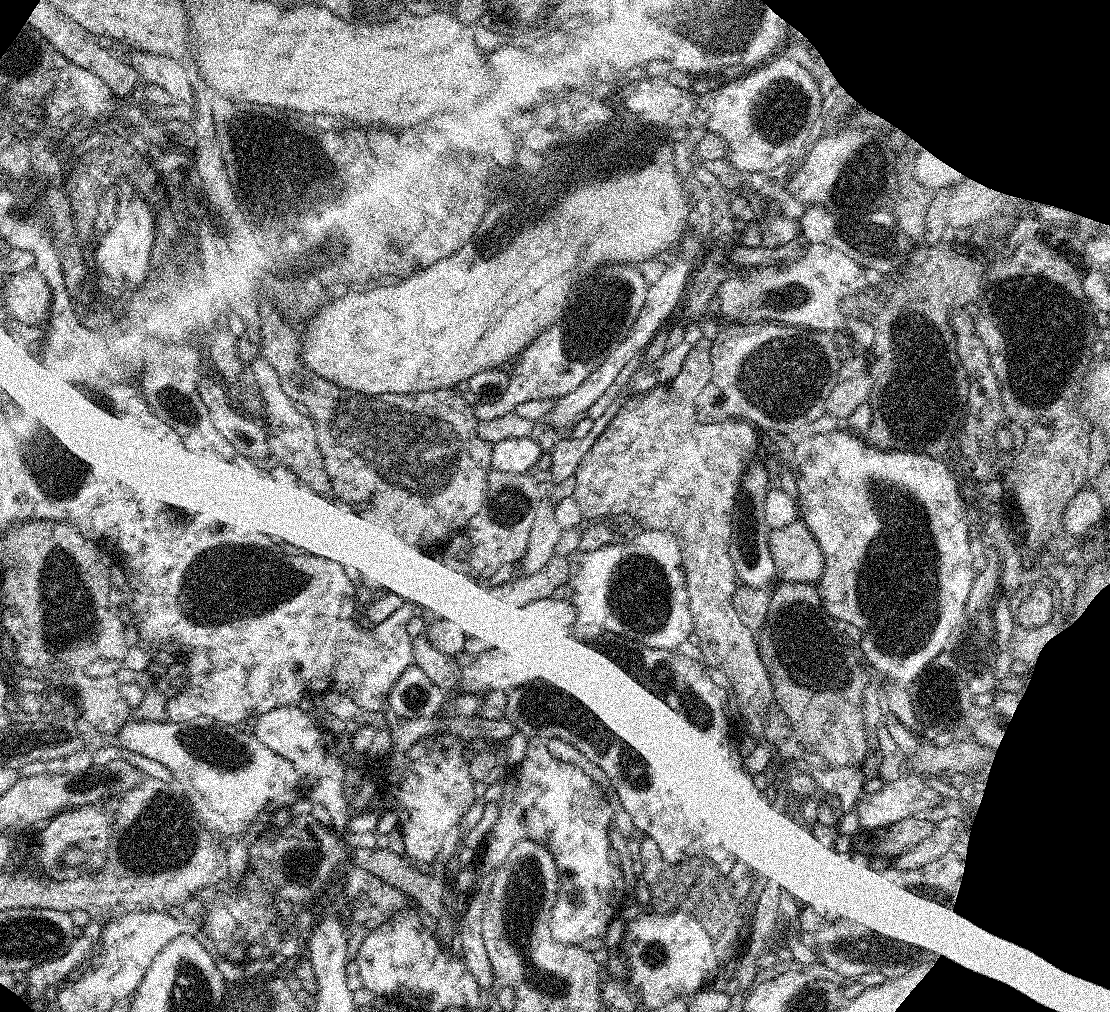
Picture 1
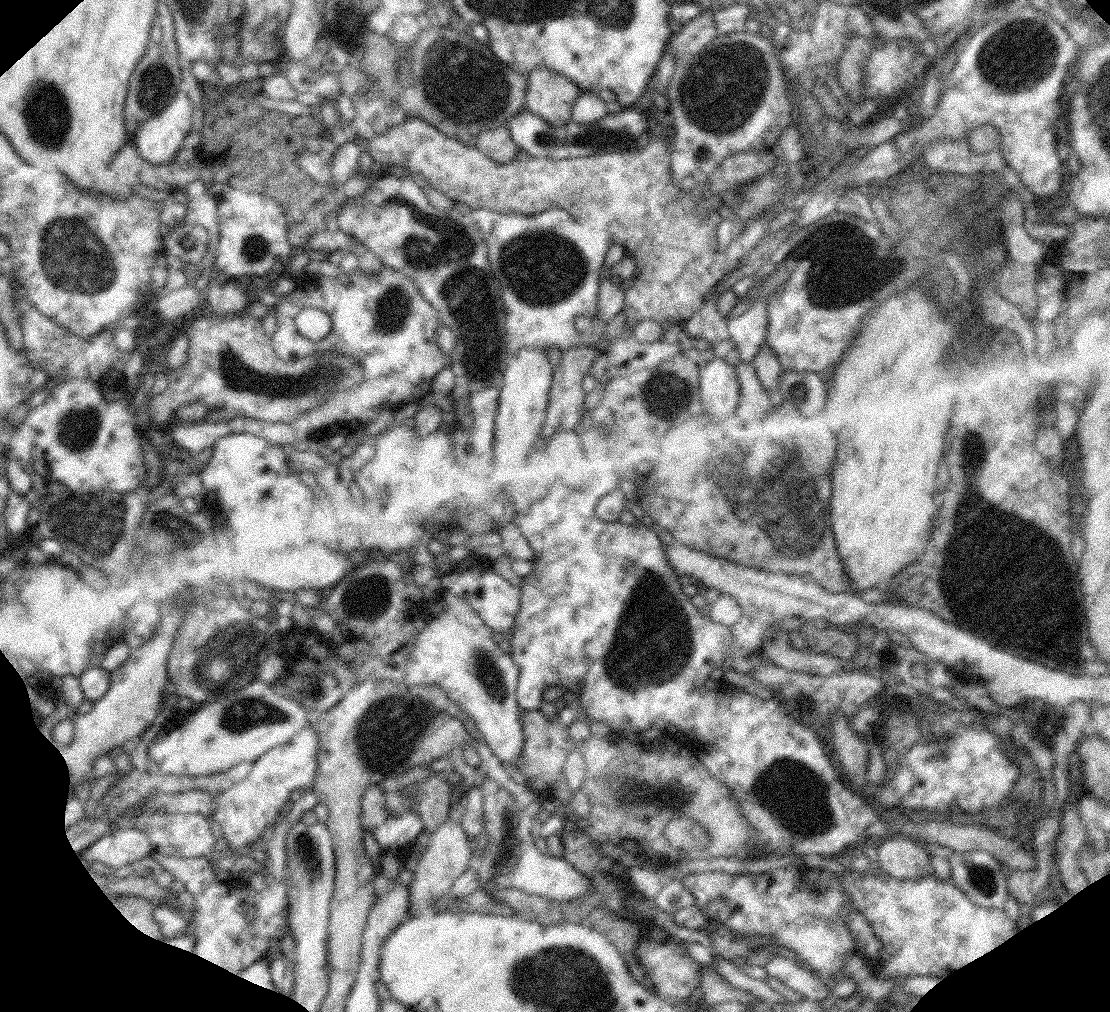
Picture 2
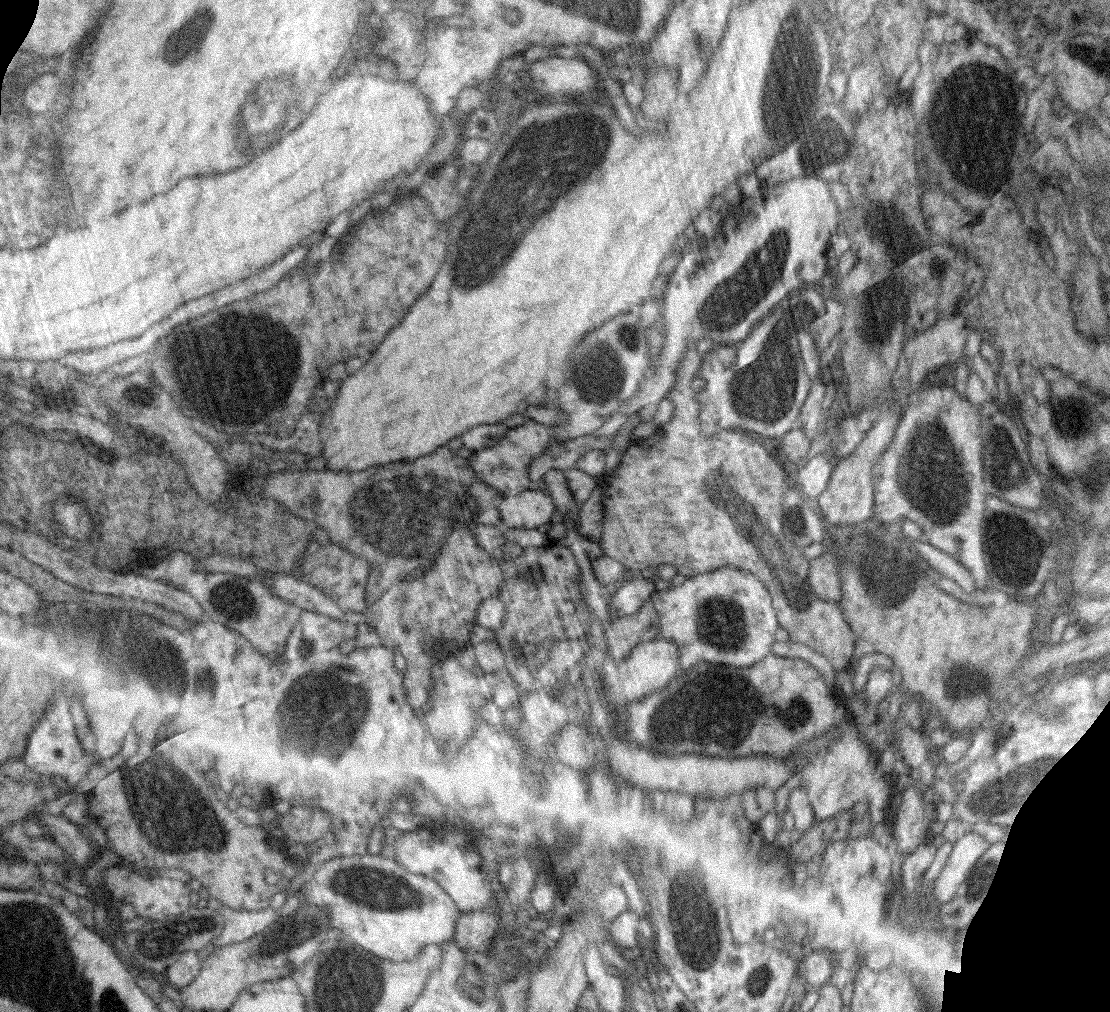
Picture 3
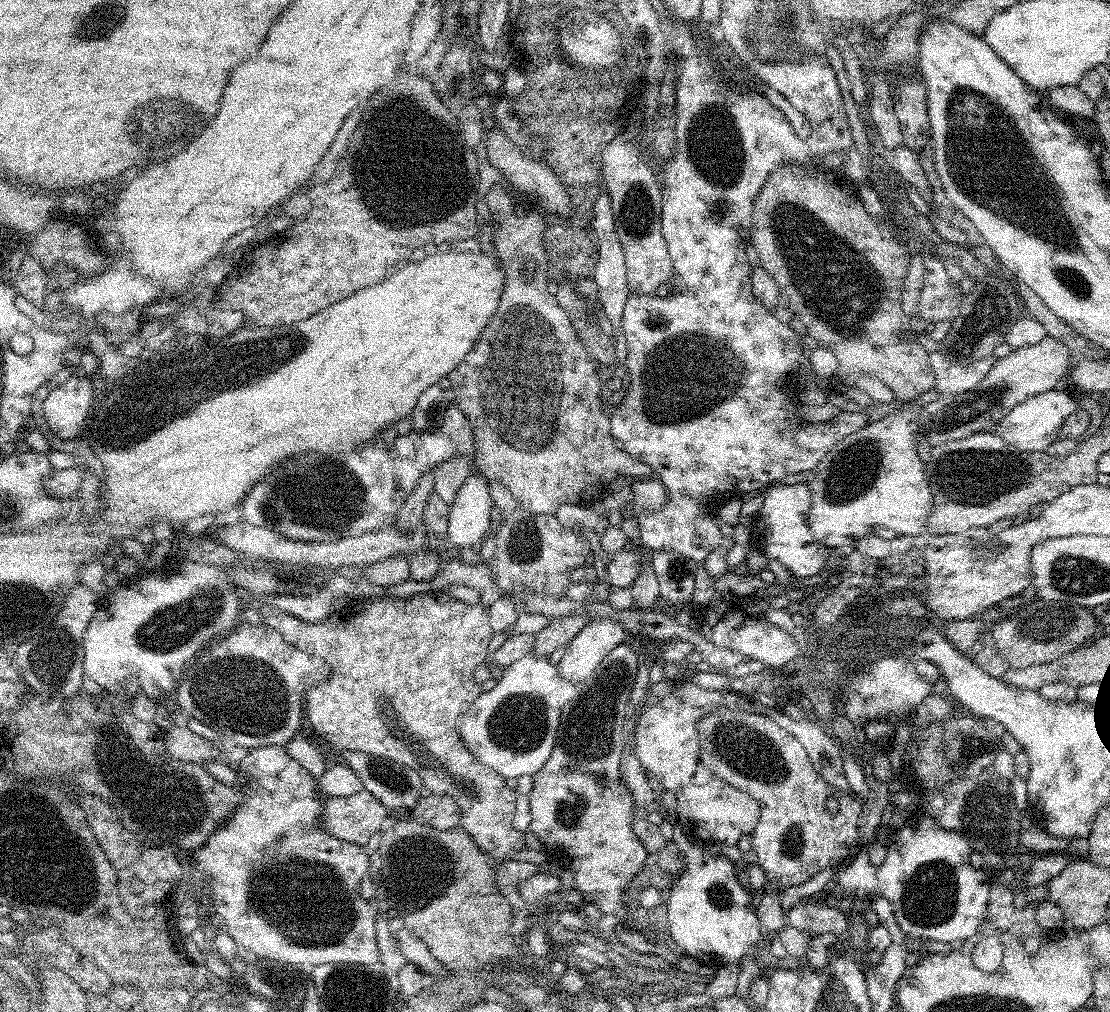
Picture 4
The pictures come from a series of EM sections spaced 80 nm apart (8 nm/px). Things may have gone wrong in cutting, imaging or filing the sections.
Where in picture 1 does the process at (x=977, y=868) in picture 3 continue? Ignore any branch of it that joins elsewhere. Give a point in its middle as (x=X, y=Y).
(x=813, y=1005)

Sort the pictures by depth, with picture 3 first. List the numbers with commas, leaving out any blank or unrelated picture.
3, 4, 1, 2

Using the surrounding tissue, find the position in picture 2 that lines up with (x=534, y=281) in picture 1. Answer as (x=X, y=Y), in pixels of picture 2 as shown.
(x=903, y=322)

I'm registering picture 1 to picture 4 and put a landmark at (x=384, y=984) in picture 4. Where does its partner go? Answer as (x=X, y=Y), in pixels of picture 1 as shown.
(x=911, y=716)

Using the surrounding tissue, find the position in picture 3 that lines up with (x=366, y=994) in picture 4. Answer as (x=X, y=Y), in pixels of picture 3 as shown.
(x=1010, y=556)

